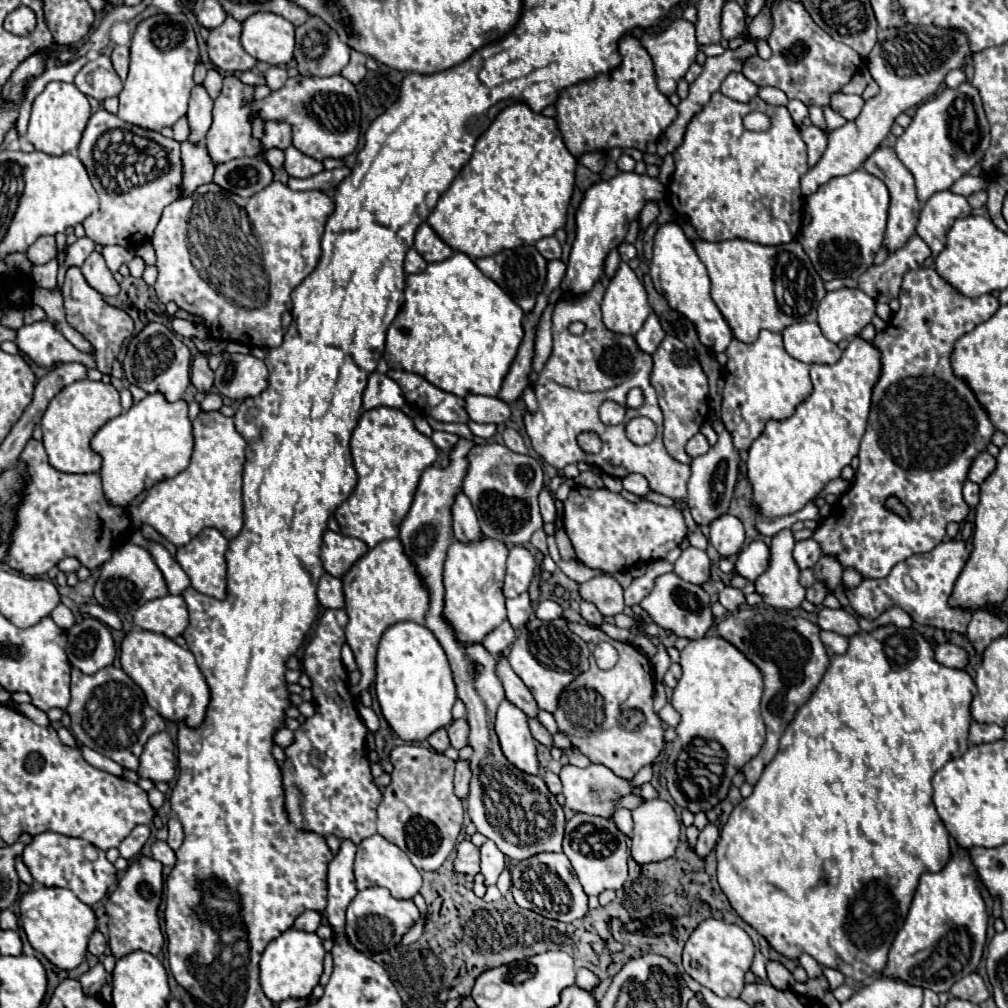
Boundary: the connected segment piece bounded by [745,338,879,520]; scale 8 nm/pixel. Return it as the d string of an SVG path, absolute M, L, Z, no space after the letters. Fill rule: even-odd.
M853 338L843 352L841 360L825 366L825 364L811 364L811 380L813 380L813 394L795 410L795 414L781 422L767 422L763 434L751 444L747 456L747 478L753 488L753 504L761 518L773 520L779 516L793 514L801 510L809 500L813 500L827 482L841 476L841 470L857 456L861 436L867 426L869 406L871 406L871 390L879 380L879 350L871 342L861 338Z

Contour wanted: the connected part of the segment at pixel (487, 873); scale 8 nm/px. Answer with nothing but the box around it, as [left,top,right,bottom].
[481,840,505,886]

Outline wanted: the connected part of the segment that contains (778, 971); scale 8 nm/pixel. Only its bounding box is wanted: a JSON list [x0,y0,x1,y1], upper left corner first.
[767,962,795,990]

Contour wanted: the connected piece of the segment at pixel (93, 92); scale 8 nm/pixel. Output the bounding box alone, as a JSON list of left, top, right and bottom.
[75,54,123,100]

